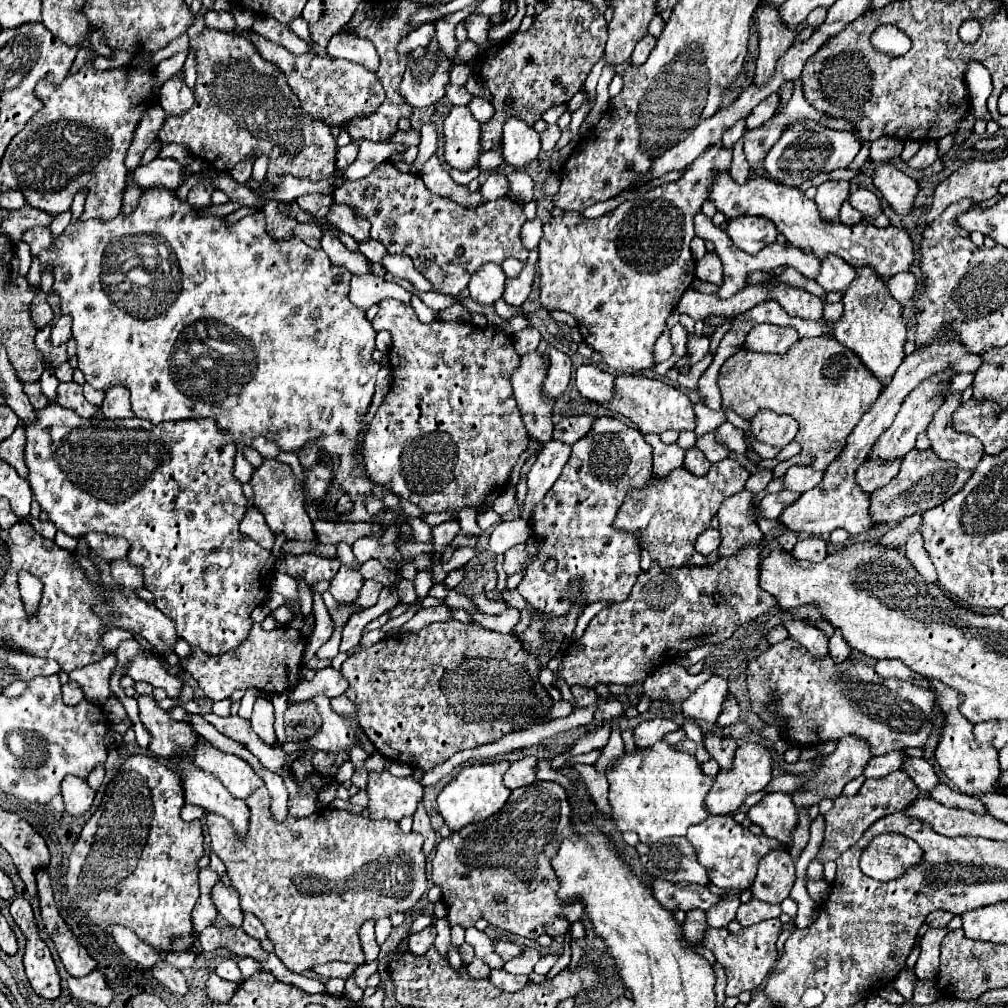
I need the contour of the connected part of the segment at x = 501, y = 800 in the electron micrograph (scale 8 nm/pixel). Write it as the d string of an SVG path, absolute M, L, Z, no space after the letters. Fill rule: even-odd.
M491 762L491 764L475 764L469 768L463 768L437 796L437 810L443 816L445 824L453 830L459 832L461 828L469 824L477 824L481 820L487 820L489 816L497 814L505 802L511 790L505 788L503 784L503 774L507 772L509 762Z

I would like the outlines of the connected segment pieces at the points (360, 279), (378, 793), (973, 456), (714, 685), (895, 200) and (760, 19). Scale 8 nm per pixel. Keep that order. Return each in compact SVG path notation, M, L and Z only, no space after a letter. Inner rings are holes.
M353 276L351 278L351 302L357 308L371 308L383 298L397 298L405 304L411 302L411 294L395 282L385 282L381 276Z
M387 770L371 772L369 784L369 818L371 820L393 820L401 822L405 816L413 816L421 796L423 786L409 778L395 778Z
M961 394L949 396L943 406L935 412L929 428L927 428L927 438L931 440L931 450L941 456L941 460L955 462L963 470L973 470L979 460L983 458L983 444L971 436L957 432L951 426L951 416L961 404Z
M713 676L709 682L699 686L681 706L683 716L687 720L701 720L701 722L717 722L717 716L721 714L721 704L725 696L729 694L727 690L727 680L723 676Z
M883 162L873 172L875 188L885 196L885 200L893 206L893 210L901 216L911 212L913 198L917 194L917 182L895 168L891 162Z
M759 6L755 12L755 24L759 32L759 58L753 84L763 84L775 72L777 60L789 50L797 32L785 28L775 6Z

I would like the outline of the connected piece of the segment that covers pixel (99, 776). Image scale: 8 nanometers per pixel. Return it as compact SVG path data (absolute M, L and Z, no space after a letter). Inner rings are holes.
M104 763L98 764L87 778L87 783L96 792L100 789L105 776Z

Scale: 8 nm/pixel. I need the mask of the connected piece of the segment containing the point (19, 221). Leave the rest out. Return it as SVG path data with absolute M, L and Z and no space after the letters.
M27 206L21 210L11 210L3 216L3 232L7 232L13 240L13 244L19 244L23 234L29 228L35 226L49 226L53 220L53 216L49 212L41 212L39 208Z

